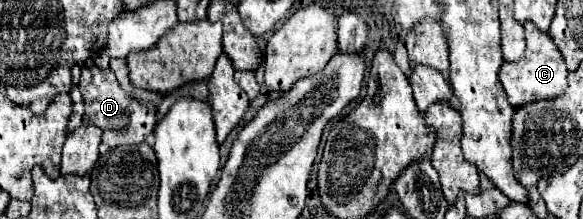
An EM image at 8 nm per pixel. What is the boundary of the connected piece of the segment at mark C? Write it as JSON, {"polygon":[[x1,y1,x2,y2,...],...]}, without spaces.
{"polygon":[[525,22,525,40,527,40,527,48,525,48,523,58,515,64,505,62,499,72,499,80,507,92,507,100,515,108,519,108,527,102,553,100,567,90,567,68,565,68,563,56,559,54,557,46,553,44,551,36,547,32,537,30,533,26,533,22]]}

